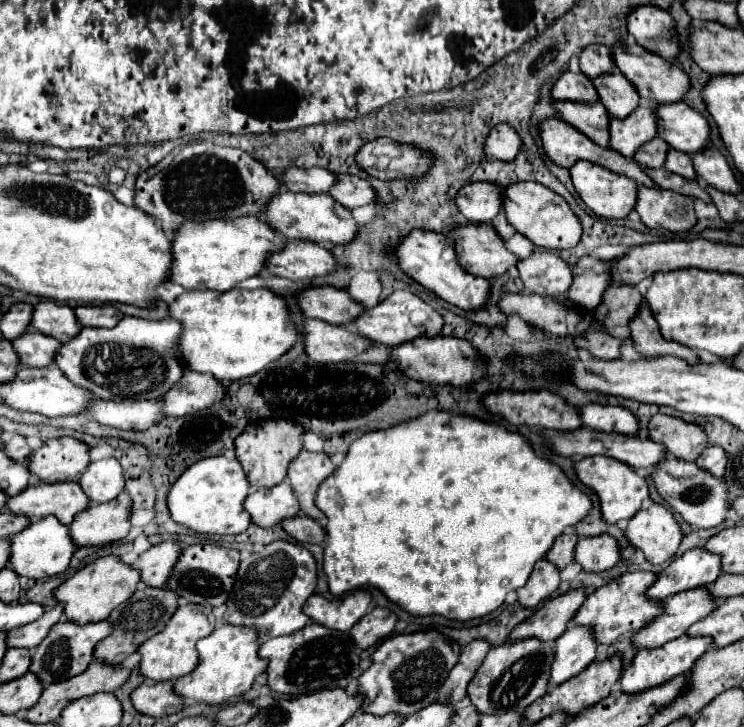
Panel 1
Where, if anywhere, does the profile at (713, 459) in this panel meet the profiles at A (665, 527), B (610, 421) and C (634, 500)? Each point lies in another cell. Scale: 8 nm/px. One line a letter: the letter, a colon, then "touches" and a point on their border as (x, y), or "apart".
A: apart
B: apart
C: apart

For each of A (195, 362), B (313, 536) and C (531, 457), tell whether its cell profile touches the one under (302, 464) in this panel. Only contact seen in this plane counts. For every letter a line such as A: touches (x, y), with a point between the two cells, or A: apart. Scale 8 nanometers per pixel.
A: apart
B: touches (312, 518)
C: touches (315, 494)

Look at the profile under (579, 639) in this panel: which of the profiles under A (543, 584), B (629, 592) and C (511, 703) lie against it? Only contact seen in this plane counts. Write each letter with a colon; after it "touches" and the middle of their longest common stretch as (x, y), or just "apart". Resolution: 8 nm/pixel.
A: apart
B: touches (590, 628)
C: touches (550, 665)

